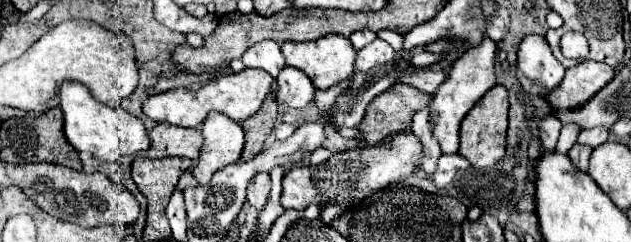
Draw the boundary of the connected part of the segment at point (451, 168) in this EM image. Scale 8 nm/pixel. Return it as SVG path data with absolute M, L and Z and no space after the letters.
M457 153L455 155L441 155L439 161L437 161L437 167L435 167L435 173L431 175L431 179L433 179L433 183L439 189L443 189L443 187L447 187L453 181L453 177L457 175L457 171L467 169L467 167L469 167L467 159L463 159Z

